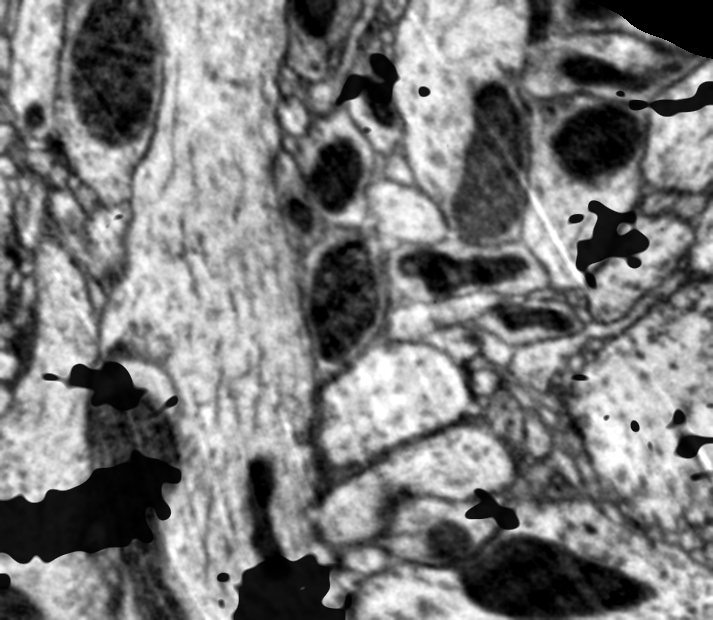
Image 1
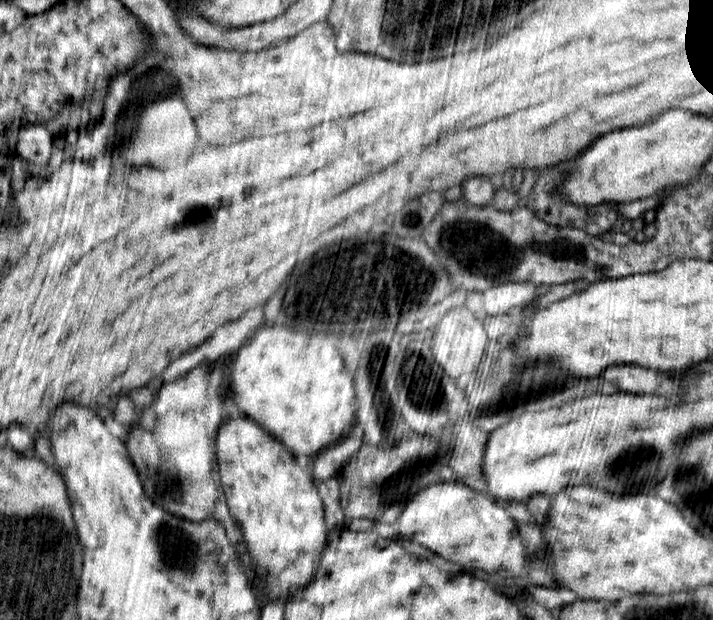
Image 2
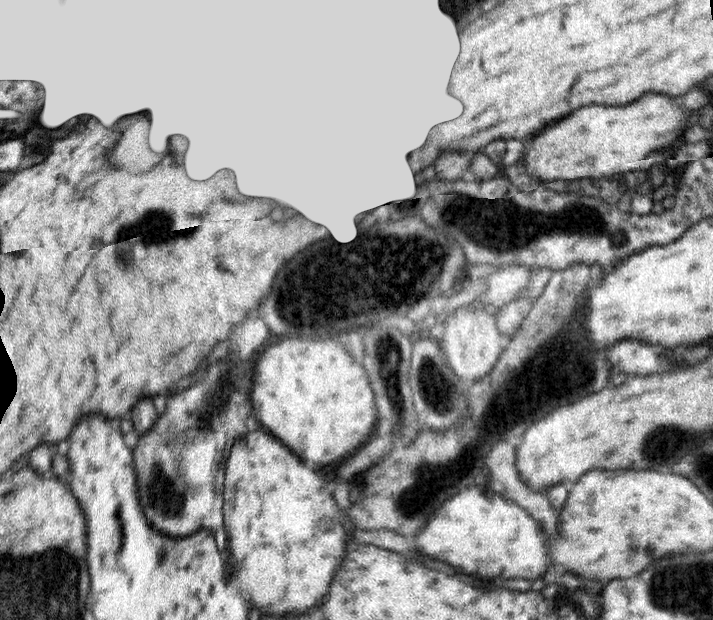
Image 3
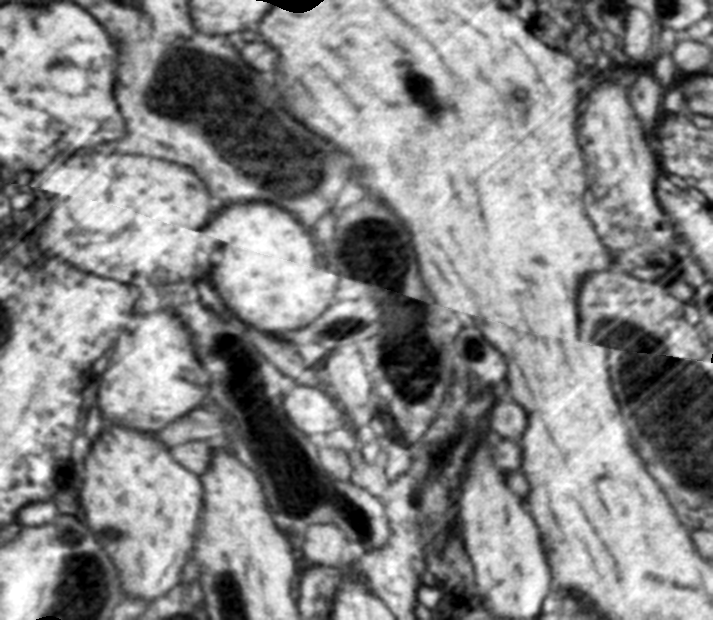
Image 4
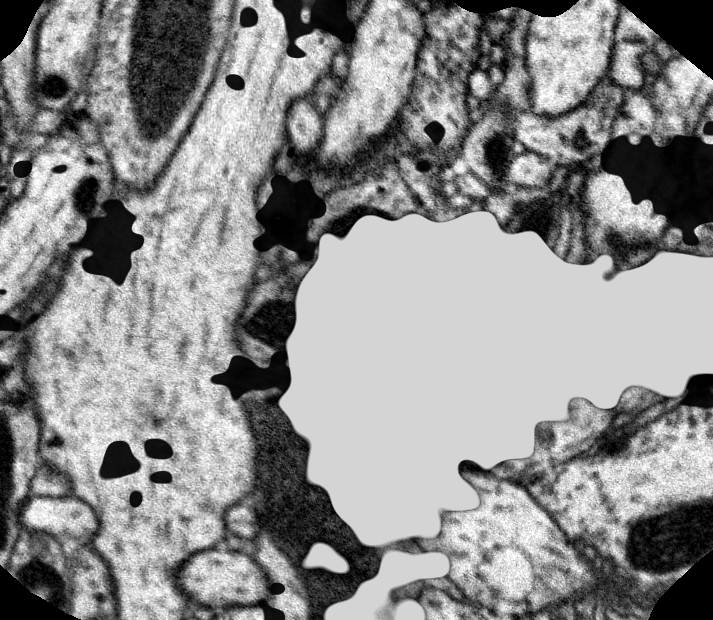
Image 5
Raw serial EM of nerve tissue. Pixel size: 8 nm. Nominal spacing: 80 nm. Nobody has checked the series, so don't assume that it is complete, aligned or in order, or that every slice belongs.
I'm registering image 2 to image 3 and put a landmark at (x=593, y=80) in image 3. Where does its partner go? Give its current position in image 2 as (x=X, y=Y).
(x=612, y=100)

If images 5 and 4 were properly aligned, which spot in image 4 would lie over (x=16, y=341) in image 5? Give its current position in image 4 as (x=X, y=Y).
(x=564, y=66)

